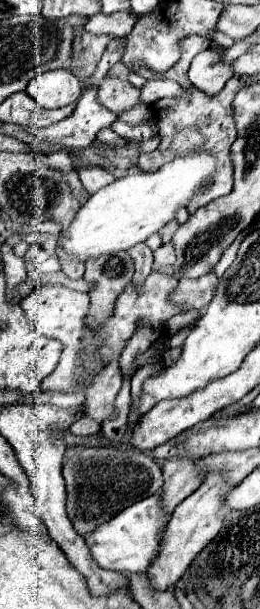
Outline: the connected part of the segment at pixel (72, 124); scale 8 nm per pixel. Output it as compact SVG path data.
M85 81L77 107L67 119L45 129L29 129L29 133L39 145L65 145L67 149L81 149L95 139L99 129L109 127L115 119L117 115L95 99L95 91L91 91L91 85Z

